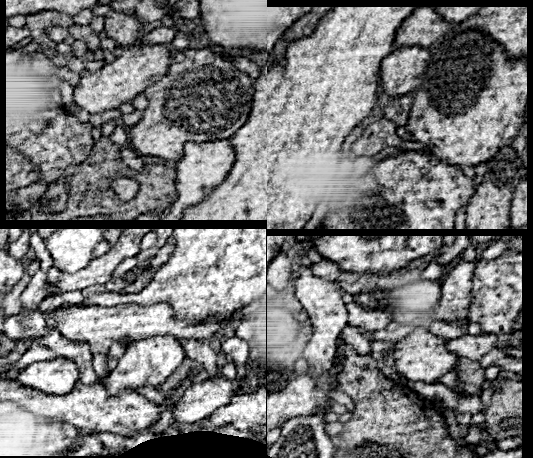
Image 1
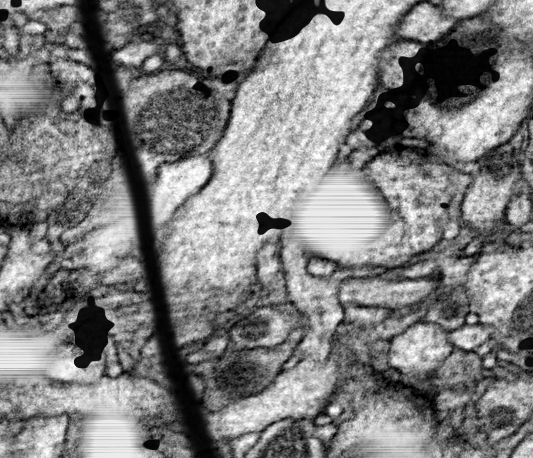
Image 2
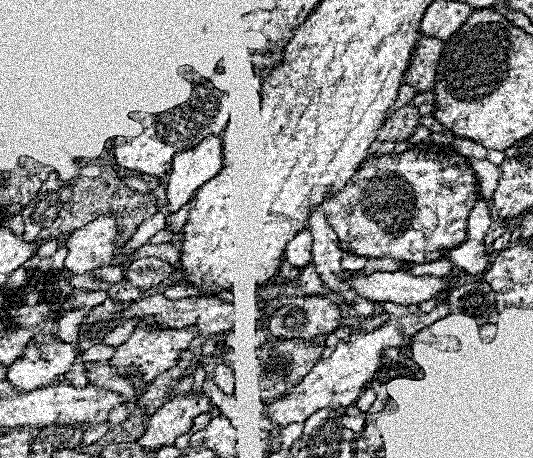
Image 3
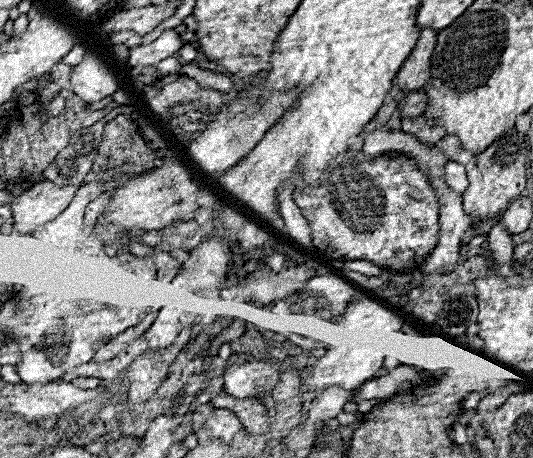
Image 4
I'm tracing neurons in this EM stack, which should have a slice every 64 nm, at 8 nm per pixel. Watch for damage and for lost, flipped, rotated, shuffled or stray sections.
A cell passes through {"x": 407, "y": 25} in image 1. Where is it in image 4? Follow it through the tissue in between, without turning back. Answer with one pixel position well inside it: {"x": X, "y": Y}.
{"x": 439, "y": 10}

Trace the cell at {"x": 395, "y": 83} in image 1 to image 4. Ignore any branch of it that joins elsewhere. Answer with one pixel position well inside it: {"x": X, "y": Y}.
{"x": 416, "y": 73}

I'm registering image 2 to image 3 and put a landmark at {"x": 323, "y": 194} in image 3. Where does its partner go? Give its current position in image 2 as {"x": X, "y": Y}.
{"x": 292, "y": 199}

